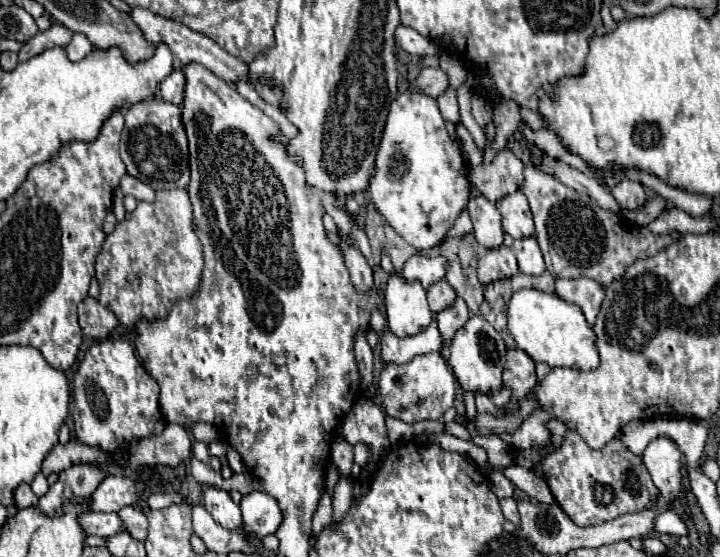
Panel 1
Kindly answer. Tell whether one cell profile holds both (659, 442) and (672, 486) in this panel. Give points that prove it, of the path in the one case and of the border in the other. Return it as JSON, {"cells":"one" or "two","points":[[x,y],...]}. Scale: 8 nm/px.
{"cells":"one","points":[[674,483]]}

